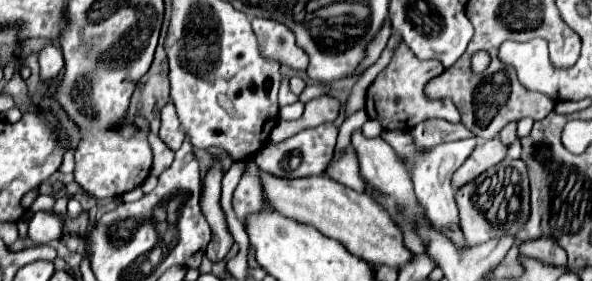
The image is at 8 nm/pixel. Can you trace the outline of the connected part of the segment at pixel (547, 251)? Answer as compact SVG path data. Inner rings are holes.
M547 237L521 241L519 251L521 251L521 255L533 257L537 261L549 261L551 265L567 265L567 257L565 257L565 251L561 249L561 245L557 245L557 241L547 239Z

